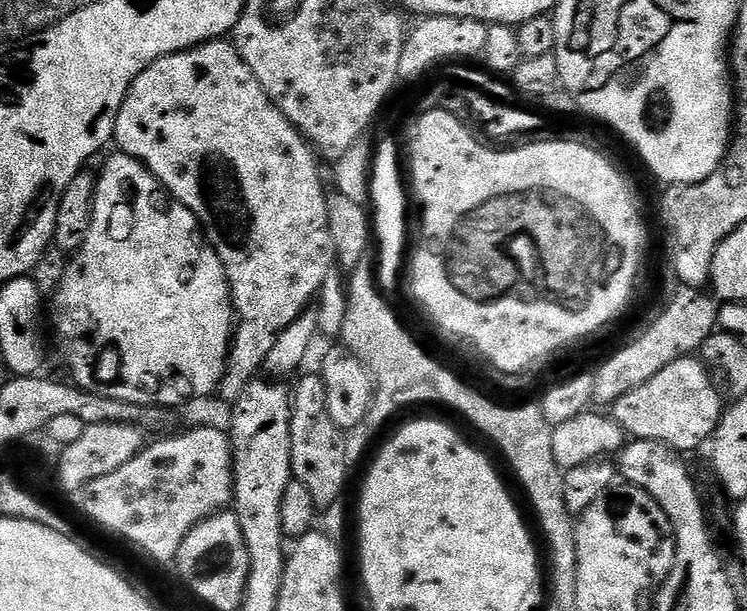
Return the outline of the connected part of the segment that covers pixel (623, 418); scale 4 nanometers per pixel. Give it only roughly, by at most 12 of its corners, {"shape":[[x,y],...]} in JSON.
{"shape":[[695,355],[611,405],[629,437],[677,453],[715,437],[726,411]]}

